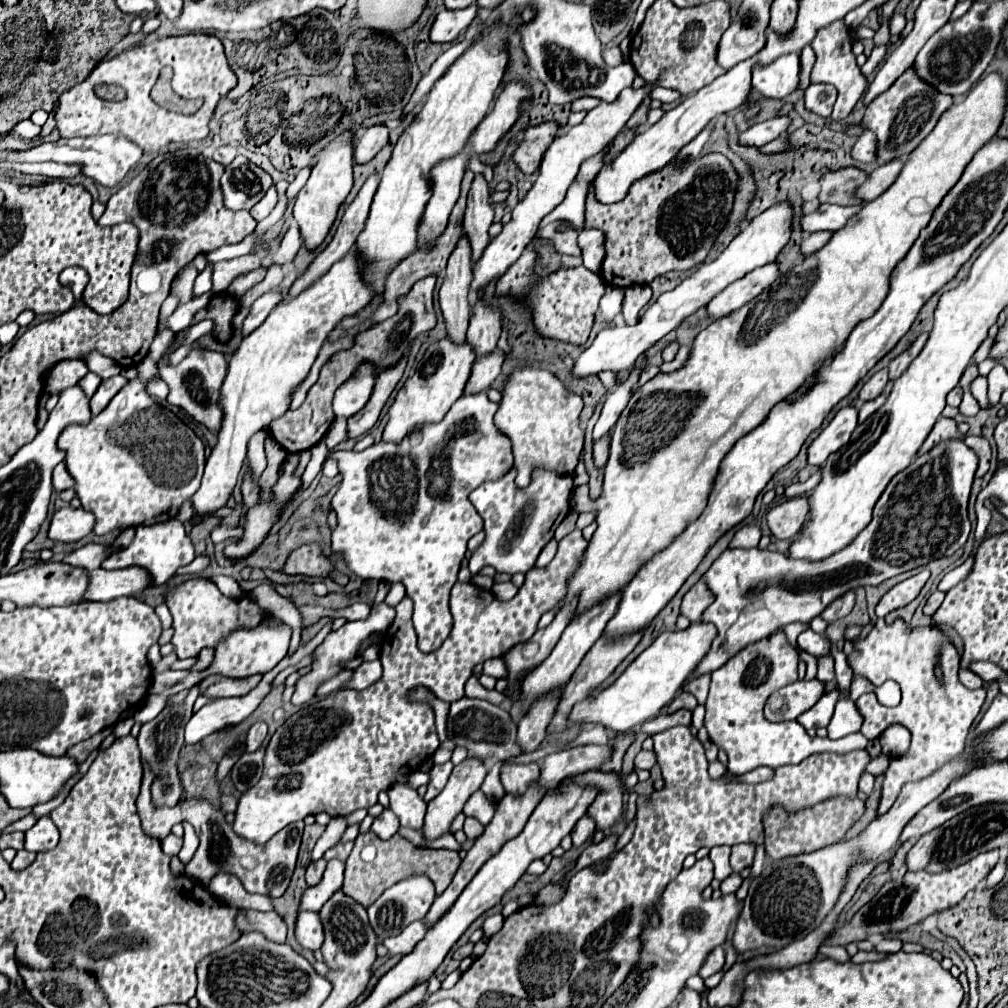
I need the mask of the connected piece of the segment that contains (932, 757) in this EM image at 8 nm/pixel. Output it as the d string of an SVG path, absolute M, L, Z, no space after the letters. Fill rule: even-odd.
M877 619L870 634L866 638L856 640L854 652L848 654L846 658L853 670L854 678L862 676L874 686L880 686L887 680L894 680L902 688L902 702L896 708L882 706L876 700L874 692L860 696L856 702L856 708L864 718L860 732L868 740L880 738L882 753L885 755L898 754L890 758L890 766L884 772L882 798L878 804L878 816L882 816L894 804L902 784L918 782L930 776L932 772L936 772L936 768L942 768L942 764L946 764L950 758L958 756L964 750L968 730L972 722L976 720L980 706L984 704L986 690L984 688L970 690L959 681L958 654L954 646L948 642L948 638L936 626L910 630L902 620L896 620L894 624L887 624L885 620ZM938 650L942 650L942 656L940 656L942 658L940 662L942 683L938 682L934 674Z

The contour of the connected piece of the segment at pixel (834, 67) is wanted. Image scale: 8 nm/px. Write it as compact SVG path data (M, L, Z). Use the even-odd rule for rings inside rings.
M838 20L838 24L830 24L830 28L822 28L818 30L816 40L812 40L812 50L816 54L816 64L812 68L812 82L828 82L832 86L836 86L838 90L838 100L834 104L834 112L832 112L832 120L842 120L846 118L852 108L856 106L856 102L864 96L866 92L866 78L862 76L858 64L856 64L856 56L852 52L852 38L850 38L850 30L846 28L844 20Z

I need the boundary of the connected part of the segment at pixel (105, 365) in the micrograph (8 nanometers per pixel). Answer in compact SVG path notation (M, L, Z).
M90 352L90 356L82 356L82 360L86 360L86 366L90 368L90 372L98 374L104 380L122 370L122 368L118 368L118 364L114 364L114 360L108 360L100 352Z

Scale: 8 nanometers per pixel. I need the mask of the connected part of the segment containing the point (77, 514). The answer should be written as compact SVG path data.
M84 508L56 510L48 528L48 538L54 542L78 542L94 528L94 516Z

